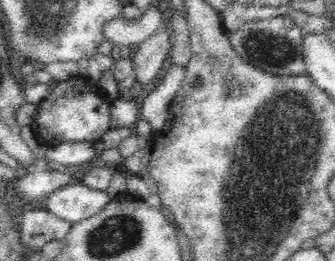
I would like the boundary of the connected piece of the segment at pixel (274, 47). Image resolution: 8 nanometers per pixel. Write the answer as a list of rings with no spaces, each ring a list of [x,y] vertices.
[[[276,16],[241,24],[233,33],[228,33],[231,48],[249,66],[261,69],[264,73],[289,76],[304,75],[306,64],[302,57],[301,25],[290,16]]]

